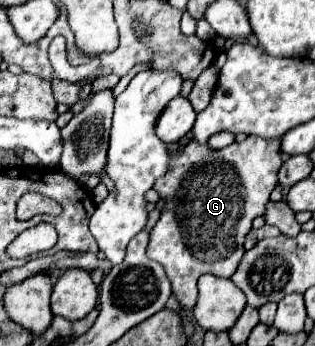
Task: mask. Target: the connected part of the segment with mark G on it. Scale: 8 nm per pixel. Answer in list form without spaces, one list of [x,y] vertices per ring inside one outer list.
[[[247,137],[243,143],[231,143],[219,151],[209,149],[207,145],[189,141],[179,153],[171,155],[171,169],[165,177],[157,179],[155,189],[161,197],[167,197],[167,205],[161,211],[157,225],[151,229],[151,241],[147,247],[149,259],[161,263],[167,271],[167,277],[183,309],[193,309],[197,301],[197,279],[205,273],[231,277],[245,253],[243,239],[251,229],[251,221],[265,213],[271,191],[277,185],[277,173],[281,167],[279,157],[279,139],[261,139]]]

